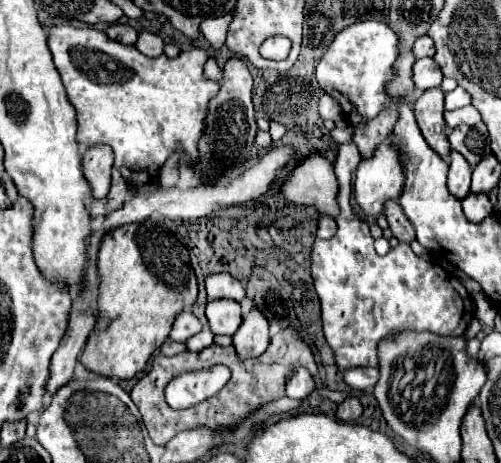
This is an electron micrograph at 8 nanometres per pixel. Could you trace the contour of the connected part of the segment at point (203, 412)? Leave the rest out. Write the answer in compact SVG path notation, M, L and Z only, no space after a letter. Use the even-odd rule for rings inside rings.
M280 330L272 338L268 350L250 364L244 364L236 356L234 346L222 348L222 346L216 346L216 344L202 350L202 352L184 352L184 354L178 354L178 356L172 356L172 358L158 354L152 360L150 372L142 380L138 380L138 384L132 388L130 396L132 396L134 404L138 406L138 410L142 414L142 420L146 424L146 430L148 430L148 436L152 438L152 442L154 444L166 444L182 430L192 430L192 428L198 428L198 426L206 426L206 428L212 428L212 430L216 430L220 426L234 426L236 422L250 416L262 404L282 398L284 396L284 386L286 386L286 376L288 376L288 372L292 372L298 366L308 368L312 376L318 372L318 366L314 362L314 354L312 354L310 346L300 338L300 334L296 330ZM216 364L228 366L232 370L230 380L226 382L226 386L216 396L212 396L212 398L208 398L208 400L204 400L196 406L184 408L184 410L174 410L166 404L164 388L168 386L168 376L170 374L206 370L206 368L212 368Z

